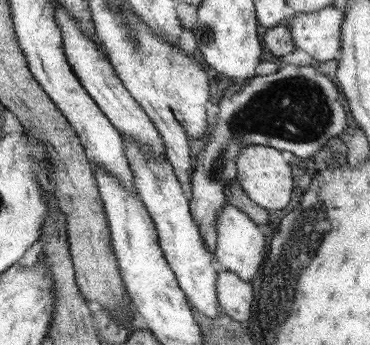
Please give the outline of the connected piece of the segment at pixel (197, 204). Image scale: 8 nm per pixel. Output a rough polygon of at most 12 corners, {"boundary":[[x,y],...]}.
{"boundary":[[287,64],[222,96],[190,137],[190,206],[210,252],[251,144],[312,158],[346,132],[336,82]]}

